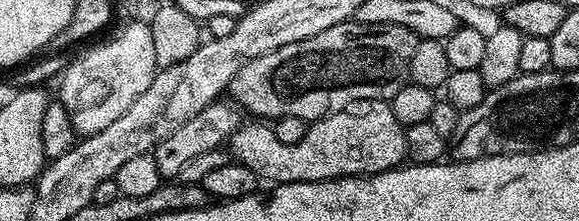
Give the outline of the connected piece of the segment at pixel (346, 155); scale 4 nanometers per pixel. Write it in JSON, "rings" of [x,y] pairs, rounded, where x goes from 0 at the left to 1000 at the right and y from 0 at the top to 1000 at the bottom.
{"rings":[[[629,443],[627,457],[606,466],[596,498],[579,502],[563,516],[560,534],[549,534],[546,552],[535,566],[530,615],[523,615],[523,633],[516,633],[516,652],[487,652],[482,615],[475,615],[470,566],[459,561],[451,543],[430,543],[418,566],[415,588],[408,588],[394,629],[392,679],[408,729],[418,733],[427,760],[434,760],[434,778],[440,778],[446,810],[465,819],[465,833],[484,833],[487,824],[556,824],[566,805],[606,805],[611,796],[629,796],[632,787],[658,787],[665,769],[684,769],[687,751],[701,729],[706,674],[703,670],[703,615],[699,611],[699,575],[693,566],[691,534],[679,498],[677,475],[670,457],[656,443]]]}

